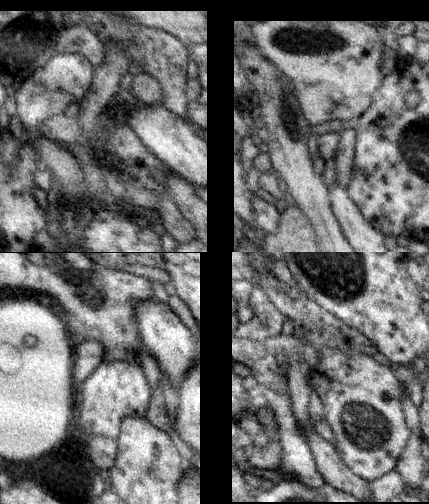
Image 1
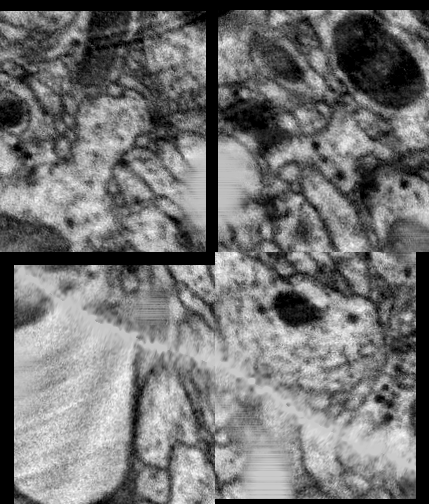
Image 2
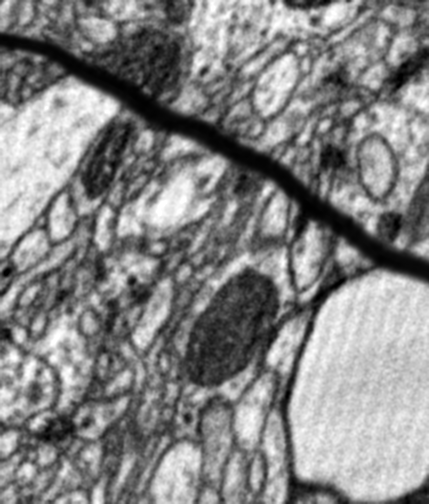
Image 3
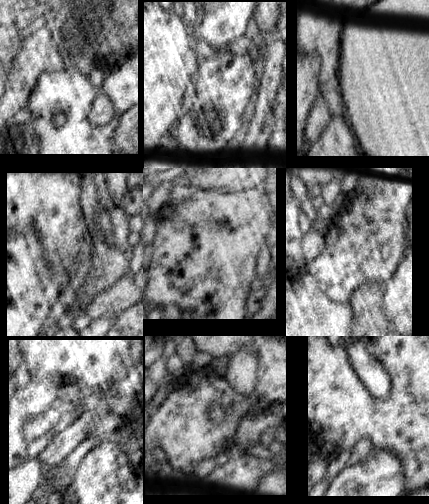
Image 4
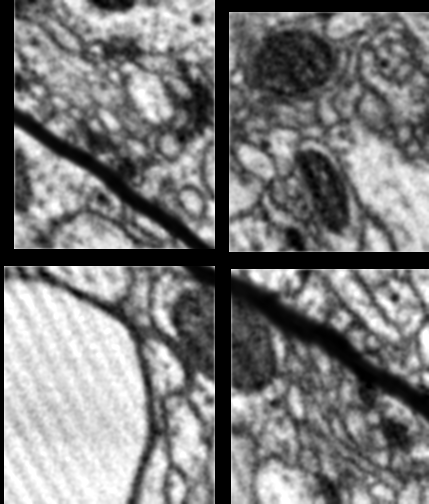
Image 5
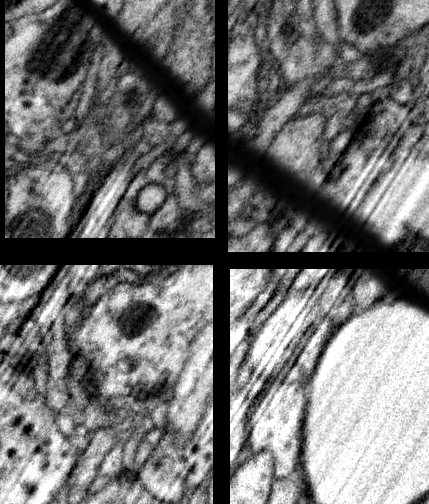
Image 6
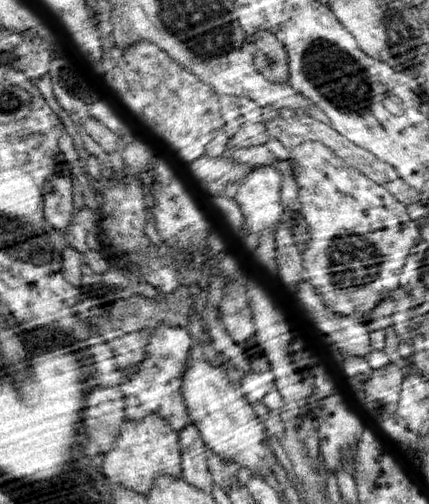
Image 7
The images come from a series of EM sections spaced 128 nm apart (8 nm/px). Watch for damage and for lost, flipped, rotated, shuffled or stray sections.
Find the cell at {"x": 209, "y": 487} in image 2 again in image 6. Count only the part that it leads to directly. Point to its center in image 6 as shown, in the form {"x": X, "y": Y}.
{"x": 245, "y": 496}

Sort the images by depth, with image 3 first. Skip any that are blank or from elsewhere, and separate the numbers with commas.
3, 5, 4, 6, 2, 1, 7

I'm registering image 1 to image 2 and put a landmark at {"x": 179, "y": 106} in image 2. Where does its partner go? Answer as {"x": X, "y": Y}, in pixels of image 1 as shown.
{"x": 125, "y": 63}

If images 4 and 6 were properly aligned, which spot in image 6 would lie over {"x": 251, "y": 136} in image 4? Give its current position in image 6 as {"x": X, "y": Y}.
{"x": 61, "y": 276}

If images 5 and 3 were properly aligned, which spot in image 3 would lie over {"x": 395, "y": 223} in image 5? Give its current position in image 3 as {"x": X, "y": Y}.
{"x": 48, "y": 172}

